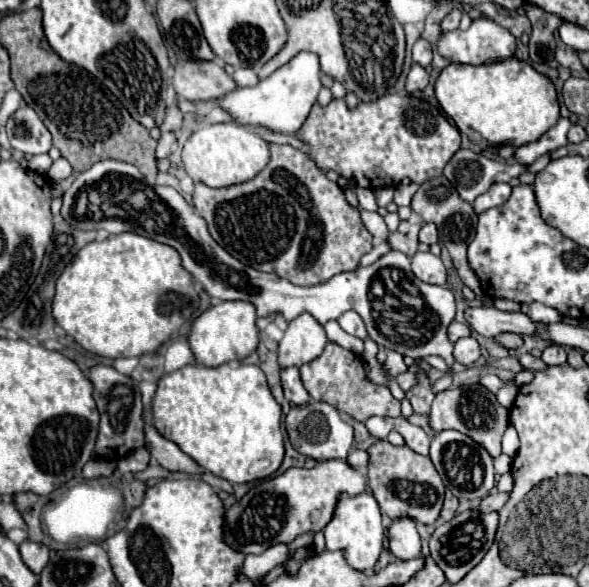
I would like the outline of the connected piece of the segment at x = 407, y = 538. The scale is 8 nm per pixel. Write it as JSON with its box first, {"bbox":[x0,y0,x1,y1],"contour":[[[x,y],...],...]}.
{"bbox":[389,518,421,560],"contour":[[[411,518],[393,520],[389,528],[389,550],[399,560],[411,560],[421,556],[421,538]]]}

